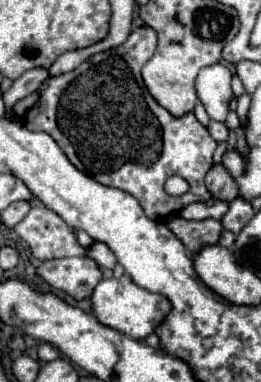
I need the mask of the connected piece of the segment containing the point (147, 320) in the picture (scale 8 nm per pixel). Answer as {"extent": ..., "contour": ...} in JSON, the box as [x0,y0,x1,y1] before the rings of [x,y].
{"extent":[91,275,171,339],"contour":[[[121,275],[119,279],[111,277],[111,279],[103,279],[93,295],[91,295],[91,303],[93,303],[93,311],[95,311],[95,317],[111,327],[111,329],[117,329],[133,339],[145,339],[147,335],[155,333],[155,329],[165,321],[165,317],[171,313],[171,303],[165,295],[159,295],[159,293],[149,293],[145,289],[141,289],[139,285],[135,285],[131,281],[129,275]]]}

